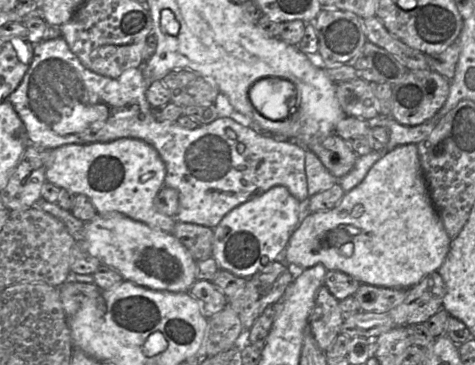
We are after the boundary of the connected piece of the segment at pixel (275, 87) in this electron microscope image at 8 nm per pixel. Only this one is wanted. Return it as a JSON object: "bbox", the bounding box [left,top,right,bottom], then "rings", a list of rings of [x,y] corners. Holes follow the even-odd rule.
{"bbox":[249,78,295,119],"rings":[[[263,78],[249,89],[250,101],[253,107],[269,119],[278,119],[282,114],[282,94],[295,94],[295,87],[287,80],[279,78]],[[280,104],[280,111],[270,111],[270,106]]]}

